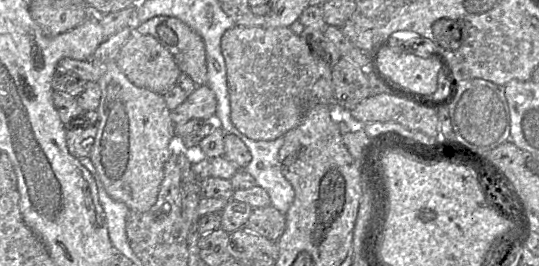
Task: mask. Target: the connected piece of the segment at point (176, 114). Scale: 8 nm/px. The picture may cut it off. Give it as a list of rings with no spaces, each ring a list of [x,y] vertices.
[[[207,85],[197,86],[185,101],[170,113],[173,123],[185,123],[190,119],[209,121],[215,118],[216,97]]]

